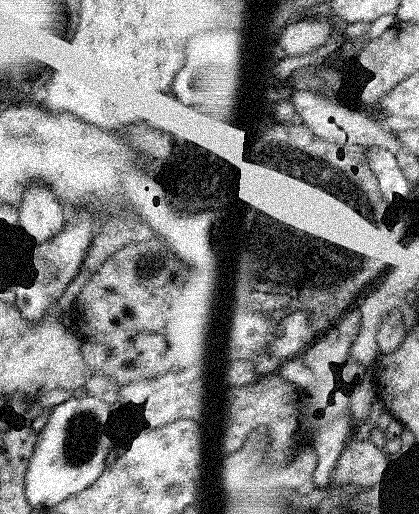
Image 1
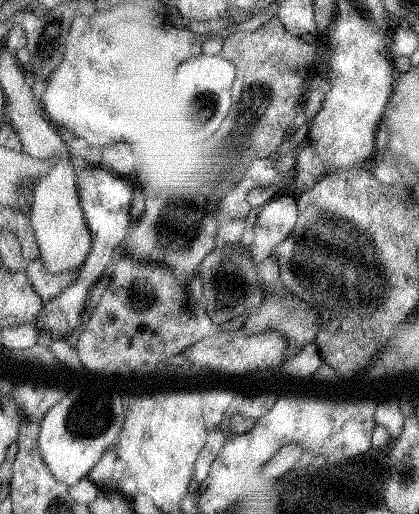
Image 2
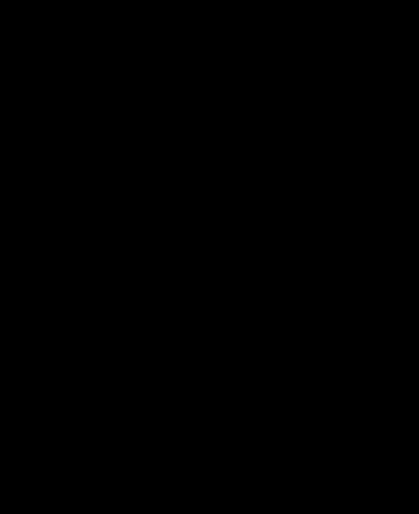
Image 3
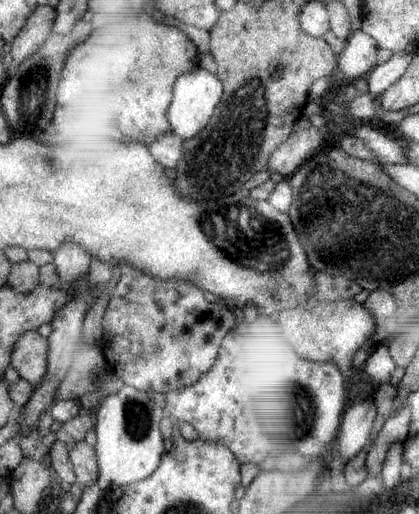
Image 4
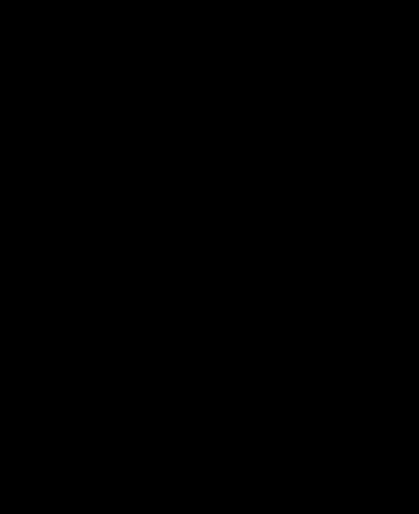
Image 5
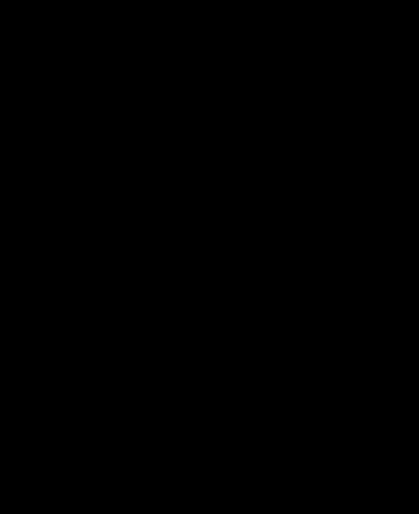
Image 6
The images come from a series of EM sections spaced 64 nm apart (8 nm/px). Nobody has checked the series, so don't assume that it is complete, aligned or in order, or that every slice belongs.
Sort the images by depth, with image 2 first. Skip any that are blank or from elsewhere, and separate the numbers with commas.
2, 1, 4

